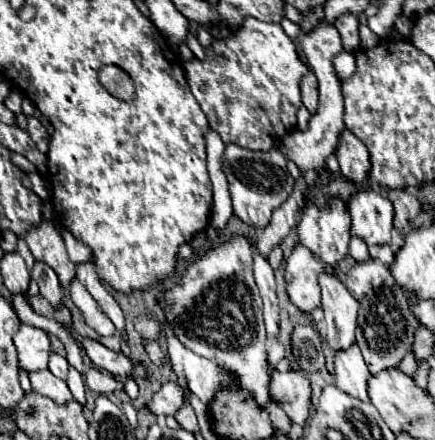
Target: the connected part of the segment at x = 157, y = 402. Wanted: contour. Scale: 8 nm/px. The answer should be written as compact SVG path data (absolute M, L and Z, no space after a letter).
M168 382L152 396L146 408L154 416L168 416L168 414L176 414L184 406L184 402L188 402L188 396L174 382Z

